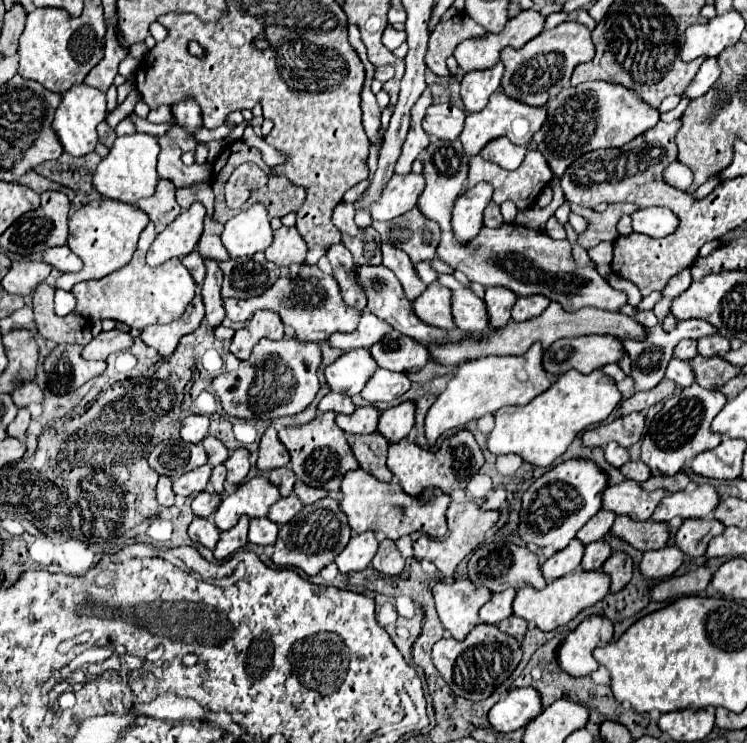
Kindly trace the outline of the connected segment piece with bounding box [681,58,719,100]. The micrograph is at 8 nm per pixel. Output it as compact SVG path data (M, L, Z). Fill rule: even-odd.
M707 58L699 72L695 74L695 78L691 80L691 84L685 88L685 92L681 94L681 98L697 98L697 96L703 96L711 86L713 82L719 78L719 66L717 66L717 58Z

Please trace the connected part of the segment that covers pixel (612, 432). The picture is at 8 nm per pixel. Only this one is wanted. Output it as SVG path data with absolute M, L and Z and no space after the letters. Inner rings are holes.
M633 412L621 418L615 418L609 424L601 424L595 426L593 430L587 430L581 436L583 446L593 448L593 446L605 446L609 442L617 442L623 448L629 448L631 444L635 444L645 428L645 416L641 412Z

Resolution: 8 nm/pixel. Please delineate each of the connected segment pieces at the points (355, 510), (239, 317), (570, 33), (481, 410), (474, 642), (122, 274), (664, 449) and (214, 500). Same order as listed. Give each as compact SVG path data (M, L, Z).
M355 470L351 474L347 474L341 480L341 492L343 492L343 500L341 510L347 516L349 528L357 534L373 530L373 532L381 532L385 534L385 538L389 540L399 540L401 536L413 534L417 530L439 538L445 534L447 530L447 520L445 520L445 510L449 506L449 496L443 494L437 488L431 488L427 492L423 492L419 498L411 498L409 494L405 494L401 490L401 486L397 482L379 482L375 478L371 478L371 474L367 474L365 470Z
M303 264L295 278L281 276L275 286L267 288L261 296L235 300L225 300L225 312L233 322L245 322L257 310L273 310L281 316L283 324L295 330L295 336L303 342L325 342L335 332L353 332L357 328L361 310L351 308L343 302L339 284L333 276L321 272L317 266Z
M569 18L567 22L551 30L543 30L521 50L511 50L511 48L501 50L499 60L505 66L501 88L509 98L519 100L527 106L545 106L549 98L557 96L565 86L569 86L569 78L575 66L591 62L593 56L595 56L595 46L591 42L591 32L575 18Z
M533 344L523 356L485 356L463 362L425 416L425 438L429 446L435 446L439 436L451 428L461 428L485 414L495 414L503 406L523 406L545 392L551 386L551 378L541 366L541 356L543 348Z
M475 626L465 640L457 642L455 638L441 638L433 646L433 664L449 684L455 696L467 700L485 700L489 698L503 680L511 676L511 672L521 662L521 646L509 634L503 634L497 626Z
M149 222L147 228L141 232L139 246L129 264L125 264L117 272L107 274L101 280L79 282L79 286L71 290L77 298L75 312L83 314L87 320L109 318L137 330L143 330L149 324L169 324L181 318L183 310L195 296L196 284L191 274L187 274L187 268L181 264L179 258L171 258L171 262L165 262L157 268L147 266L146 254L155 237L155 226L151 226Z
M699 384L683 388L681 392L667 398L663 408L649 422L641 444L641 462L649 466L651 474L655 476L657 468L663 476L673 476L683 466L687 466L687 462L697 454L719 446L721 438L719 434L711 434L709 426L717 416L717 412L725 406L725 402L727 398L723 398L723 394L719 394L717 390L705 390Z
M201 492L201 494L197 494L197 496L193 498L191 508L193 508L193 514L195 514L195 516L199 516L199 518L209 518L209 516L217 510L219 502L221 502L221 496L219 496L219 494Z

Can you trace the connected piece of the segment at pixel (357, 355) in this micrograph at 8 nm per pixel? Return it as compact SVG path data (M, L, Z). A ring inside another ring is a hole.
M351 350L325 368L325 382L333 392L355 396L363 390L377 366L367 350Z

